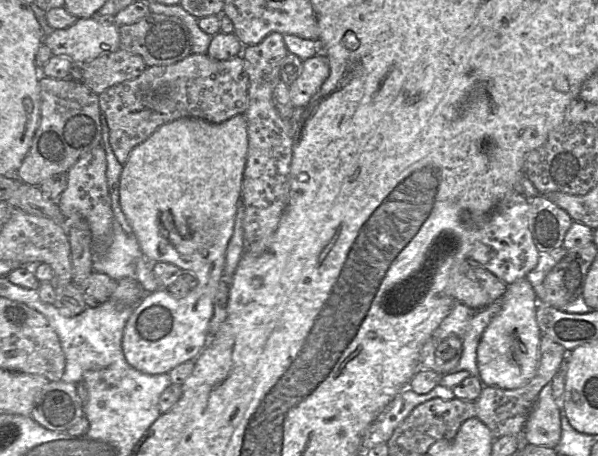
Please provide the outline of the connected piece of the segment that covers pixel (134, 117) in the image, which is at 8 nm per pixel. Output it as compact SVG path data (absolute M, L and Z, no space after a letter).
M190 54L174 64L147 67L135 79L114 85L98 97L109 127L110 146L119 163L124 165L132 150L164 124L184 117L222 123L244 113L248 106L248 88L242 56L217 60L207 54Z

